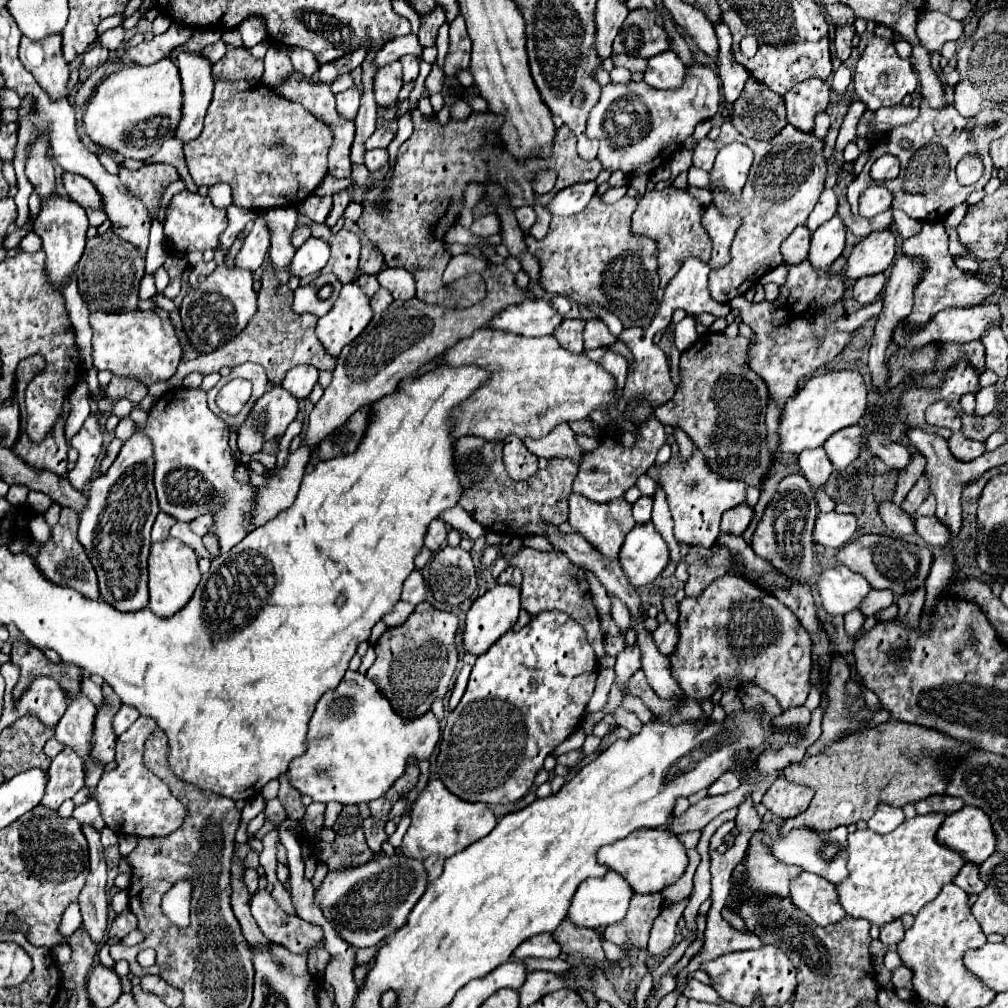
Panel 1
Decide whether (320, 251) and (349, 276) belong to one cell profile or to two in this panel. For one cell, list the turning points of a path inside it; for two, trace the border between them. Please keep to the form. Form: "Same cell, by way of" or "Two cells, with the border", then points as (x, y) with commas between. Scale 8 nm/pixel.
Two cells, with the border (312, 236), (325, 239), (331, 246), (329, 262), (322, 272)

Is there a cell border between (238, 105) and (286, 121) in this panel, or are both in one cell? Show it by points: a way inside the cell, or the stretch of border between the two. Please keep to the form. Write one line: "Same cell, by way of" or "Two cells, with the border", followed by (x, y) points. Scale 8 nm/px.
Same cell, by way of (234, 116), (248, 125)

